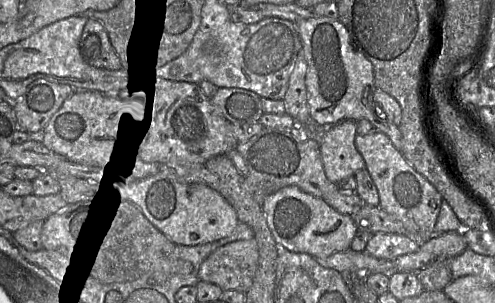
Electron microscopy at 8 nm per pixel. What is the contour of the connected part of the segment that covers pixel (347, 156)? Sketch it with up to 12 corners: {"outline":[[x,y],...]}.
{"outline":[[356,121],[320,139],[324,172],[335,184],[365,169]]}

